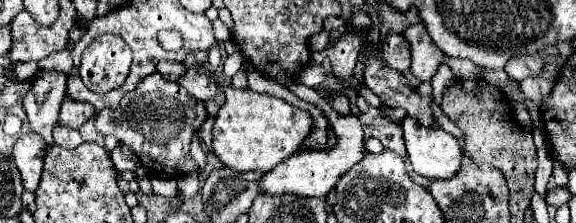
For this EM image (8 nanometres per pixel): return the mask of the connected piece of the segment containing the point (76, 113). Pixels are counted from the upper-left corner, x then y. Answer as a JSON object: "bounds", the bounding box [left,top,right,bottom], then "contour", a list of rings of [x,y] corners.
{"bounds":[58,97,96,129],"contour":[[[66,97],[66,101],[62,103],[62,109],[60,109],[58,123],[78,129],[86,119],[90,119],[94,115],[94,111],[96,111],[94,105],[90,105],[86,101],[70,101],[70,97]]]}

